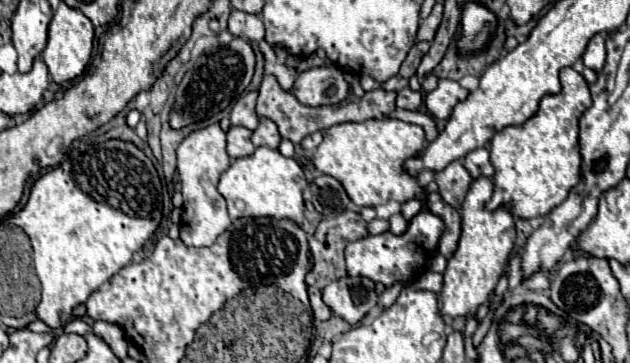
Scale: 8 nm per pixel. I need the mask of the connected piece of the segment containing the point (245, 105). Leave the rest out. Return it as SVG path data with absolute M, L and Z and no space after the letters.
M256 91L240 96L234 103L232 115L230 115L232 125L242 125L242 127L248 127L250 131L256 129L258 115L254 111L254 103L256 103Z

